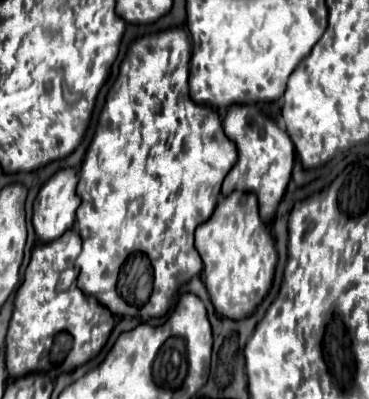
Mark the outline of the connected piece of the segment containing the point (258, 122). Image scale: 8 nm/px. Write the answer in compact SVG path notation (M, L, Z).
M230 105L224 117L224 131L228 139L232 139L238 147L238 161L224 179L222 195L232 193L234 189L256 193L260 203L260 217L264 223L270 223L290 181L294 165L294 145L288 133L282 131L270 117L262 115L260 109L256 109L254 105Z

